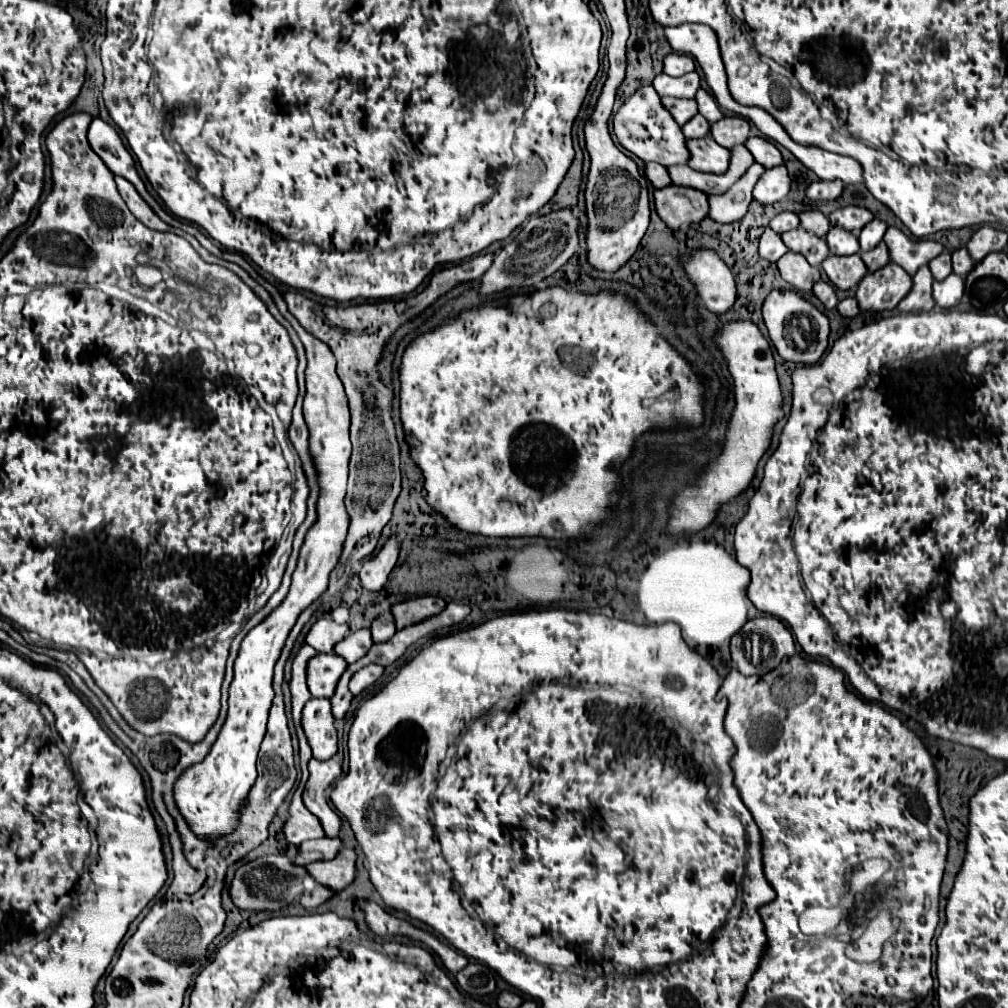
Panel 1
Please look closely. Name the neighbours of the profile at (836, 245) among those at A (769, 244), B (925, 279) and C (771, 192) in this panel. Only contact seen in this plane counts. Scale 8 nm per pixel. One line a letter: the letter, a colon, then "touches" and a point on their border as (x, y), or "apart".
A: apart
B: apart
C: apart

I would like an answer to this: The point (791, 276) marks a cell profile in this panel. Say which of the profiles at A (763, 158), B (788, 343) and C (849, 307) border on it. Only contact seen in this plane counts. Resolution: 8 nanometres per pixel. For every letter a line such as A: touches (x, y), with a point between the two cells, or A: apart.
A: apart
B: touches (795, 290)
C: apart

